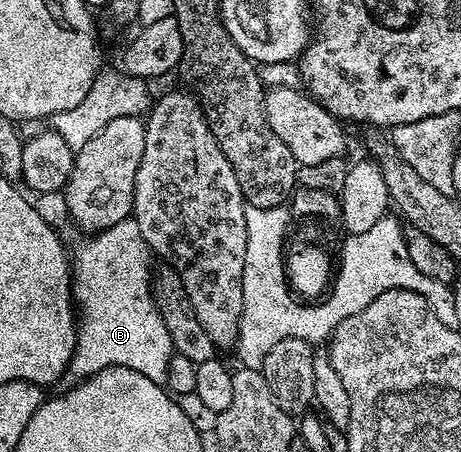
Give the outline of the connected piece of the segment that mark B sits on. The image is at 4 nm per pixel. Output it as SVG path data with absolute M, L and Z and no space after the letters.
M130 217L119 221L119 225L111 225L111 229L90 234L88 239L89 243L83 244L81 252L78 255L74 254L71 259L73 301L79 312L77 344L69 368L61 374L61 378L55 384L56 390L69 391L108 367L135 369L135 373L143 373L143 377L151 377L151 381L164 384L168 377L169 362L175 352L171 333L167 333L167 325L163 325L157 312L155 275L151 267L149 271L151 252L139 233L136 219Z

